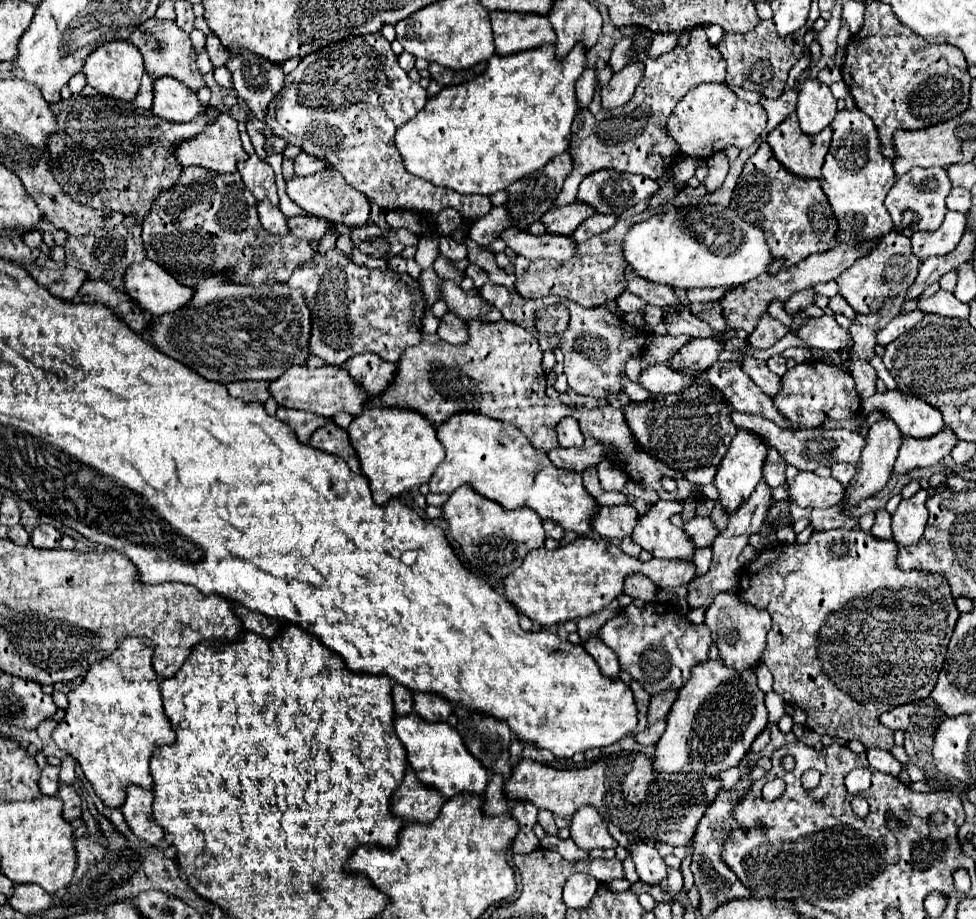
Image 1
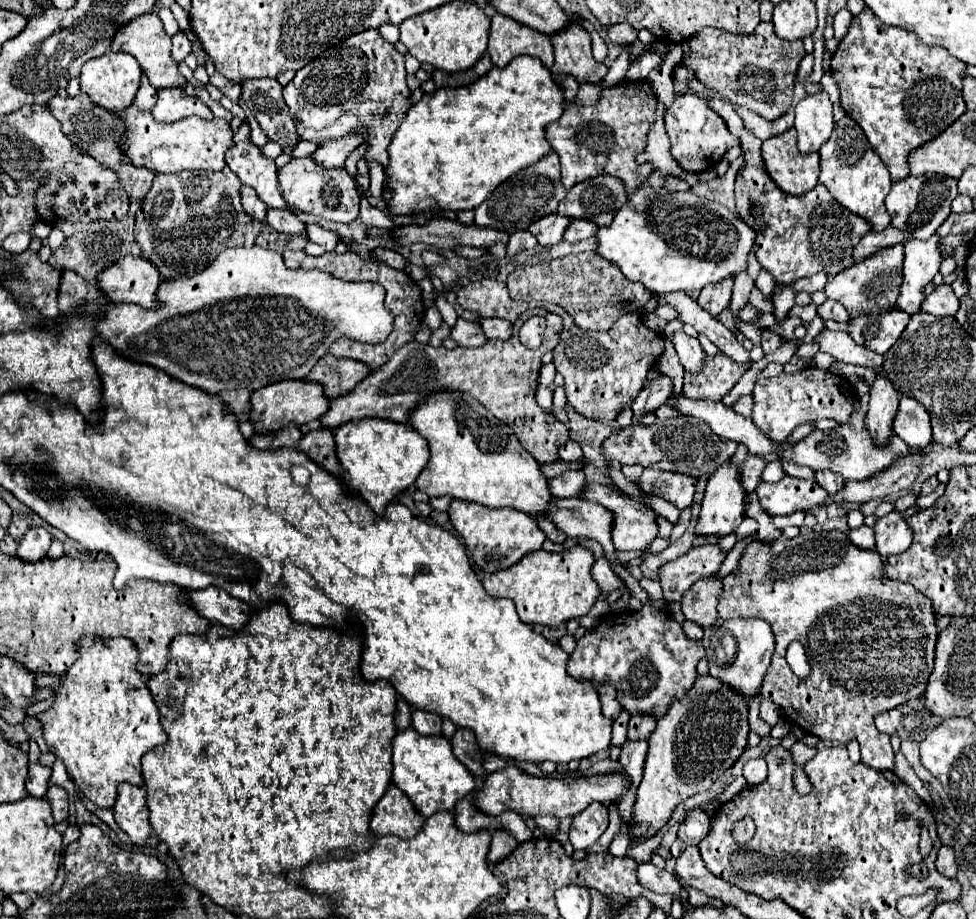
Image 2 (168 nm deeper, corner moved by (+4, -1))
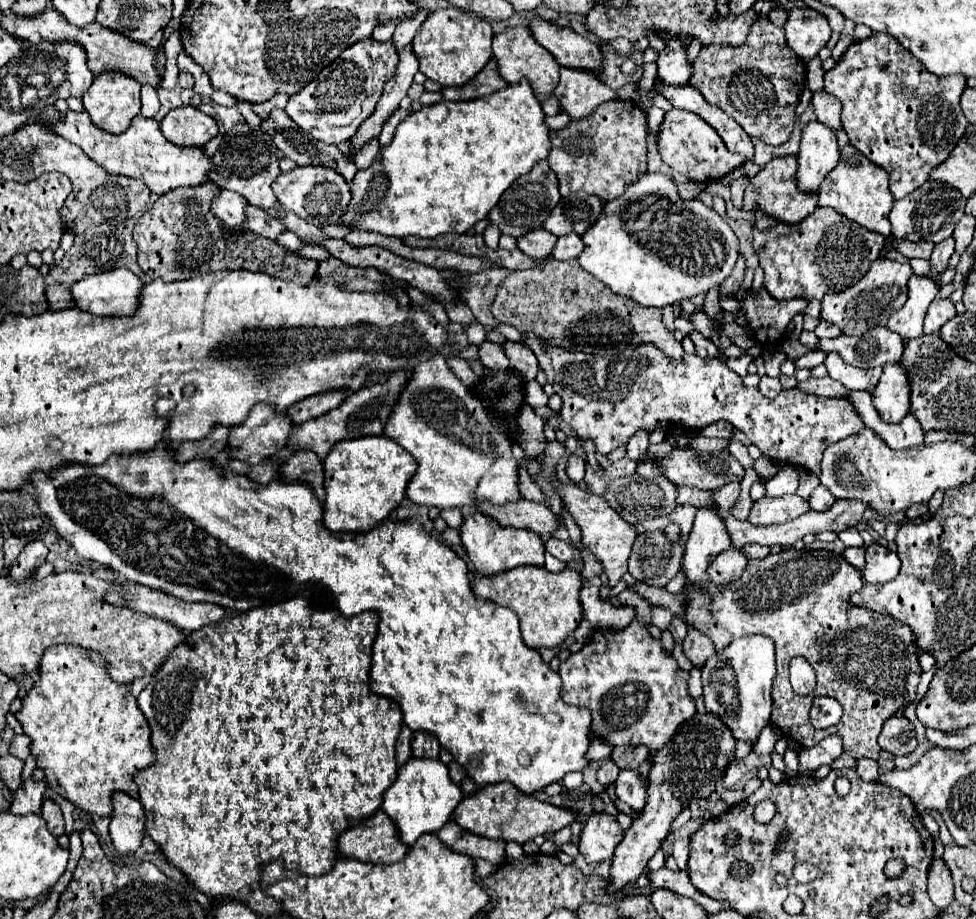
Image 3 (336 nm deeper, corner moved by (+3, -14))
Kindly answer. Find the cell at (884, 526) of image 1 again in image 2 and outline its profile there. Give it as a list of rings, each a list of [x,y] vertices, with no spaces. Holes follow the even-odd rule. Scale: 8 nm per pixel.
[[[861,525],[859,529],[849,531],[849,539],[861,549],[873,549],[873,545],[875,545],[875,529],[867,527],[867,525]]]

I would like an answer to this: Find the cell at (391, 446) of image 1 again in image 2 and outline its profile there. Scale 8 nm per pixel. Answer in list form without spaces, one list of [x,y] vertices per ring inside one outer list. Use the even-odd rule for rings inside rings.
[[[359,419],[339,425],[335,429],[337,457],[343,467],[343,485],[359,493],[367,505],[381,515],[387,503],[411,487],[423,467],[429,461],[429,445],[407,423],[395,423],[387,419]]]

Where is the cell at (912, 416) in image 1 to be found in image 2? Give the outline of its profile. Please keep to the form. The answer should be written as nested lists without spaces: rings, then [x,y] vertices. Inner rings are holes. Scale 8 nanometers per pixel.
[[[901,397],[899,417],[895,417],[893,429],[895,435],[899,435],[913,449],[923,449],[931,443],[929,413],[911,397]]]

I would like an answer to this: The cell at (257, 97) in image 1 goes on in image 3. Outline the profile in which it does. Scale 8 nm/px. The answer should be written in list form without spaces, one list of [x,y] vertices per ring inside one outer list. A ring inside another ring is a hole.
[[[274,110],[268,120],[262,120],[262,130],[264,130],[266,134],[270,134],[272,140],[276,142],[278,150],[282,150],[284,156],[290,158],[290,160],[294,160],[298,166],[306,166],[306,164],[326,166],[326,168],[332,168],[332,170],[336,170],[338,174],[342,174],[342,176],[346,178],[346,182],[352,182],[354,174],[358,172],[358,168],[354,166],[352,158],[344,156],[344,154],[338,150],[338,146],[334,146],[334,144],[324,144],[324,142],[320,142],[320,140],[308,136],[306,132],[302,132],[302,130],[290,120],[290,116],[288,116],[284,110]]]

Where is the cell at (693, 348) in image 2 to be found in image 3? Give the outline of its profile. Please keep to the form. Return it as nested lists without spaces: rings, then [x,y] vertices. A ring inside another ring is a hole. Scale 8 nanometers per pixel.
[[[550,260],[542,268],[510,272],[498,286],[490,308],[492,316],[520,332],[534,332],[550,346],[592,356],[612,356],[632,344],[654,344],[670,358],[682,358],[682,344],[666,330],[662,312],[640,306],[628,296],[614,294],[598,278],[592,278],[576,260]]]

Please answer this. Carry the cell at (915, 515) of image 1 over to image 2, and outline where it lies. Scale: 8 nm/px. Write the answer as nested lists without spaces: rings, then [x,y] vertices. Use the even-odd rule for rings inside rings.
[[[891,511],[875,523],[875,539],[875,551],[879,551],[883,557],[889,557],[907,551],[913,539],[913,531],[901,511]]]

